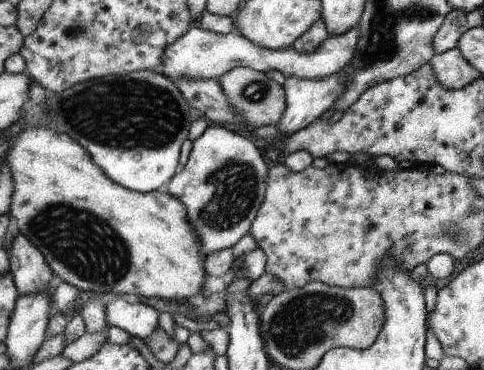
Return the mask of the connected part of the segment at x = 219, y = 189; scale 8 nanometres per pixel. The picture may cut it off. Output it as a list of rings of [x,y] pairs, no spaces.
[[[210,122],[203,134],[193,142],[187,164],[165,186],[171,196],[184,202],[193,222],[197,236],[201,238],[201,252],[205,256],[219,250],[231,248],[252,230],[260,208],[266,199],[271,165],[265,162],[264,152],[255,145],[247,134],[236,131],[231,126]]]

